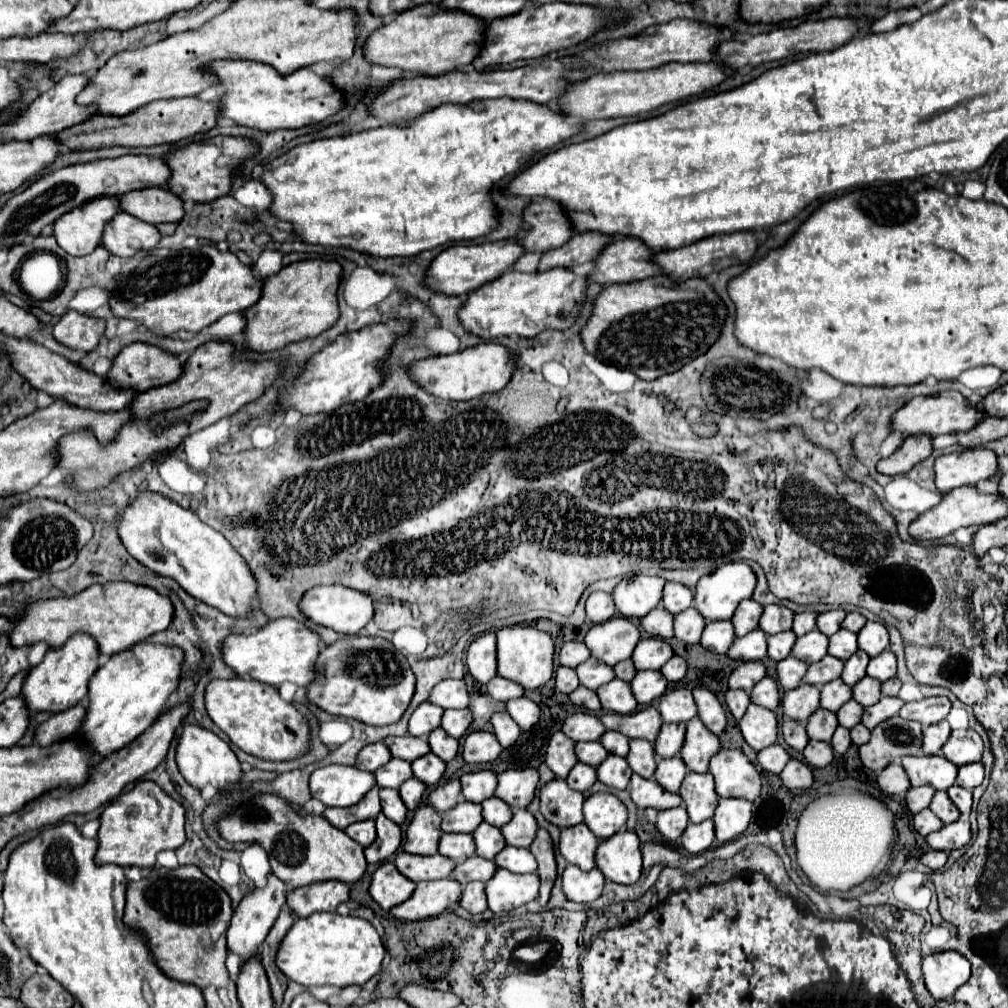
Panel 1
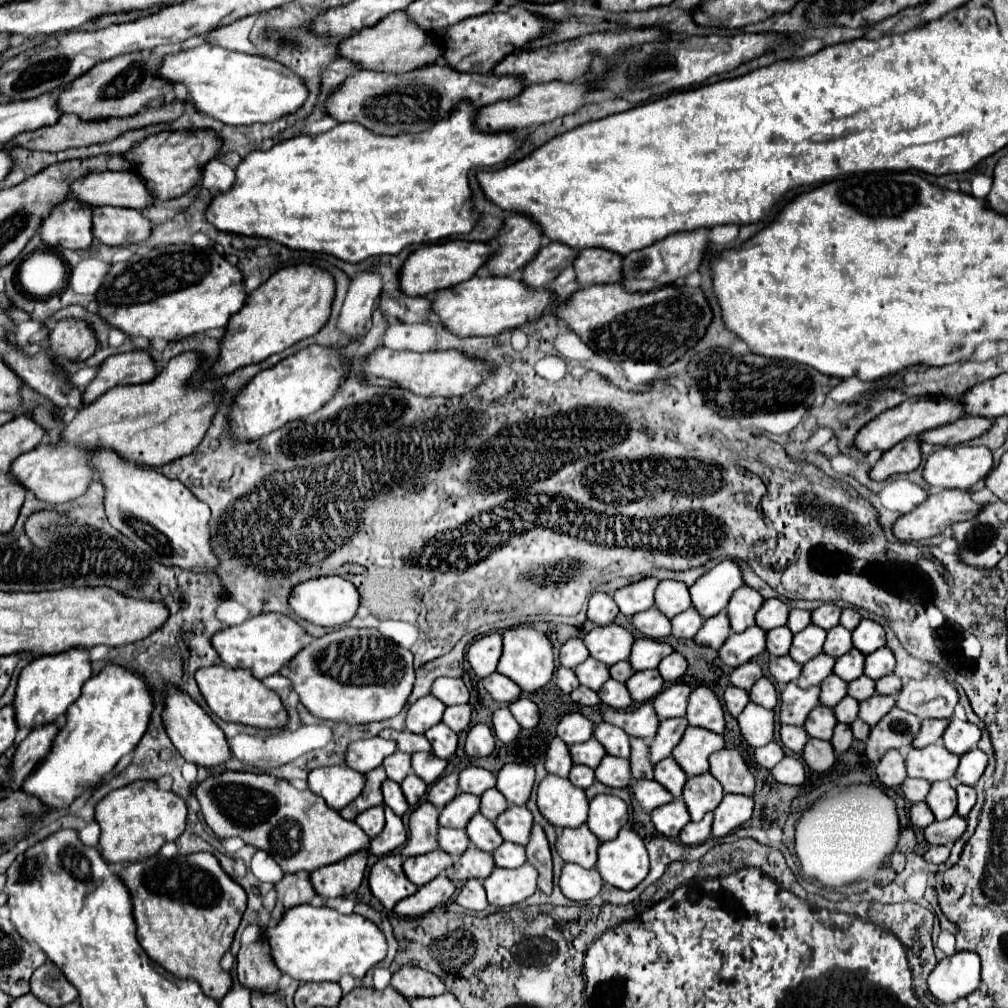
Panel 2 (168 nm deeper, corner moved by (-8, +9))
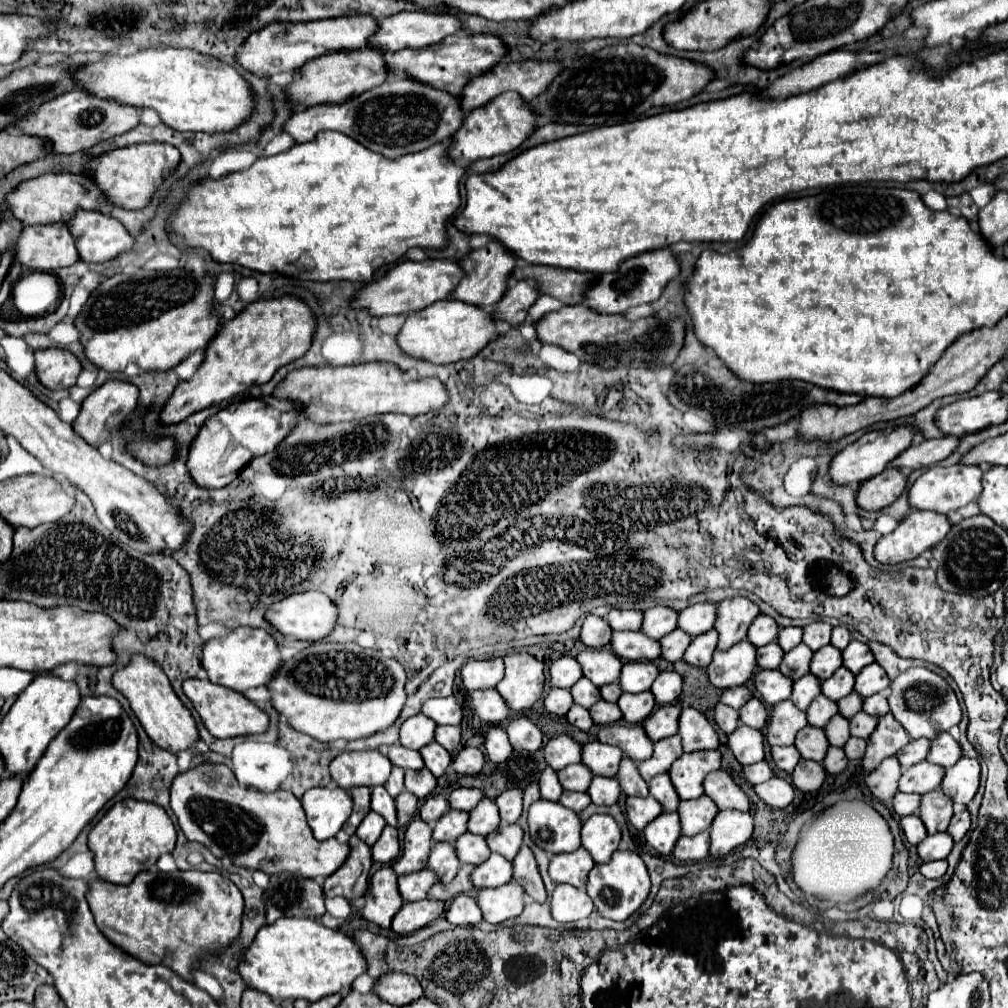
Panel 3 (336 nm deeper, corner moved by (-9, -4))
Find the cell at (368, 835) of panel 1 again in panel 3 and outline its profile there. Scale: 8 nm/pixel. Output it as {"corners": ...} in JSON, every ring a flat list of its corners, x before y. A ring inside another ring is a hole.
{"corners":[[369,811,357,829,357,837,363,839,371,847,379,839,383,827,385,827,383,817,379,817,379,813,375,813,375,811]]}

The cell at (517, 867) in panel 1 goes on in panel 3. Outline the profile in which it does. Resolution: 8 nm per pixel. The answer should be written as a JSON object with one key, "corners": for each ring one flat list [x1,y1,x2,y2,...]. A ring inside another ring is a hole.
{"corners":[[491,853,491,857,487,861,483,861,481,865,477,865,471,875,471,881,477,889,499,887,499,885,509,883,511,879,513,879,511,863,503,857,499,857,497,853]]}

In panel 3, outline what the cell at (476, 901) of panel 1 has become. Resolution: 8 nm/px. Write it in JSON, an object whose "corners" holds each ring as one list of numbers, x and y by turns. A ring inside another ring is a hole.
{"corners":[[457,895,447,913,445,913,445,919,451,923,451,925,459,925,459,927,467,927,467,925,477,925,481,923,483,915,481,915,481,909,475,905,475,899,467,897,467,895]]}

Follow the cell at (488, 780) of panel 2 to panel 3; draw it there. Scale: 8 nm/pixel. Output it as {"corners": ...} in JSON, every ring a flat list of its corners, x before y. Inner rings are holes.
{"corners":[[455,789,449,793,447,801,451,805,451,809,457,809,457,811,471,811,479,799,483,797,483,793,479,789]]}

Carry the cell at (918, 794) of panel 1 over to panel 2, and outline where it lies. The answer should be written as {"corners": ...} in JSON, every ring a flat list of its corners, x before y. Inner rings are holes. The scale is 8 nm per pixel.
{"corners":[[906,778,906,780,902,782,902,786,900,786,900,792,902,792,912,804,916,804,916,802,926,800,926,794,930,792,930,782,920,780,920,778]]}

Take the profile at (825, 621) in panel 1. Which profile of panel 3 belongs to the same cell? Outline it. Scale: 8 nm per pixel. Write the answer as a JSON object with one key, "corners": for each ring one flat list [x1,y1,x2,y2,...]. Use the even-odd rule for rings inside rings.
{"corners":[[815,621,803,629,803,643,811,647,811,651,829,645,829,641,831,641,831,625,825,621]]}

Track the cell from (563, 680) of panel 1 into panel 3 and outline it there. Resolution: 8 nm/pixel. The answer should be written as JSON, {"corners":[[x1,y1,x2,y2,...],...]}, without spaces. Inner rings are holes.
{"corners":[[551,689,547,693,547,697,543,699,543,705,545,705,545,711,549,711,557,717,563,717,563,715,567,715,569,707,573,705,573,697,567,689]]}

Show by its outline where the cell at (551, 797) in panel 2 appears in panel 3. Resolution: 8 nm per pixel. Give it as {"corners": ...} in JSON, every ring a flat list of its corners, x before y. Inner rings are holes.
{"corners":[[539,799,529,807,529,833,537,847,549,855,579,849,581,821,577,813,561,803]]}

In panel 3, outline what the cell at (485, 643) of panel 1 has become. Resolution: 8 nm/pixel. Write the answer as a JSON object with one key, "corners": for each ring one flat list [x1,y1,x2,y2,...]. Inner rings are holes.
{"corners":[[487,659,487,661,467,661,461,669,461,681,467,691,475,689,493,689,503,679,503,659]]}

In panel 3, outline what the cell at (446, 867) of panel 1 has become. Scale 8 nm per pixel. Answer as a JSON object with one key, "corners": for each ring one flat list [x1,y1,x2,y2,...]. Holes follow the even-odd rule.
{"corners":[[429,869,415,871,411,875,401,875,399,877,399,895,405,901,419,901,427,897,427,891,433,883,437,883,437,875,431,873]]}

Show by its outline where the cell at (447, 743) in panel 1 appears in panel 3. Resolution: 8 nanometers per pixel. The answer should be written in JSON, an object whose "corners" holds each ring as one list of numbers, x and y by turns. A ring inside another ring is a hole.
{"corners":[[429,743,425,745,421,751,421,757,423,757,423,763,425,767,435,775,435,777,441,777,445,773,445,769,451,765,451,753,445,751,439,743]]}

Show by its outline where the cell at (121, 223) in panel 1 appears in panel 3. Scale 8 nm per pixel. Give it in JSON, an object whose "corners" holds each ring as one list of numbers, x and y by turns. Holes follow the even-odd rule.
{"corners":[[79,209,79,213,75,213,67,225,81,261,87,263,111,261,119,253,129,251,135,243,135,239,117,219,99,211]]}

